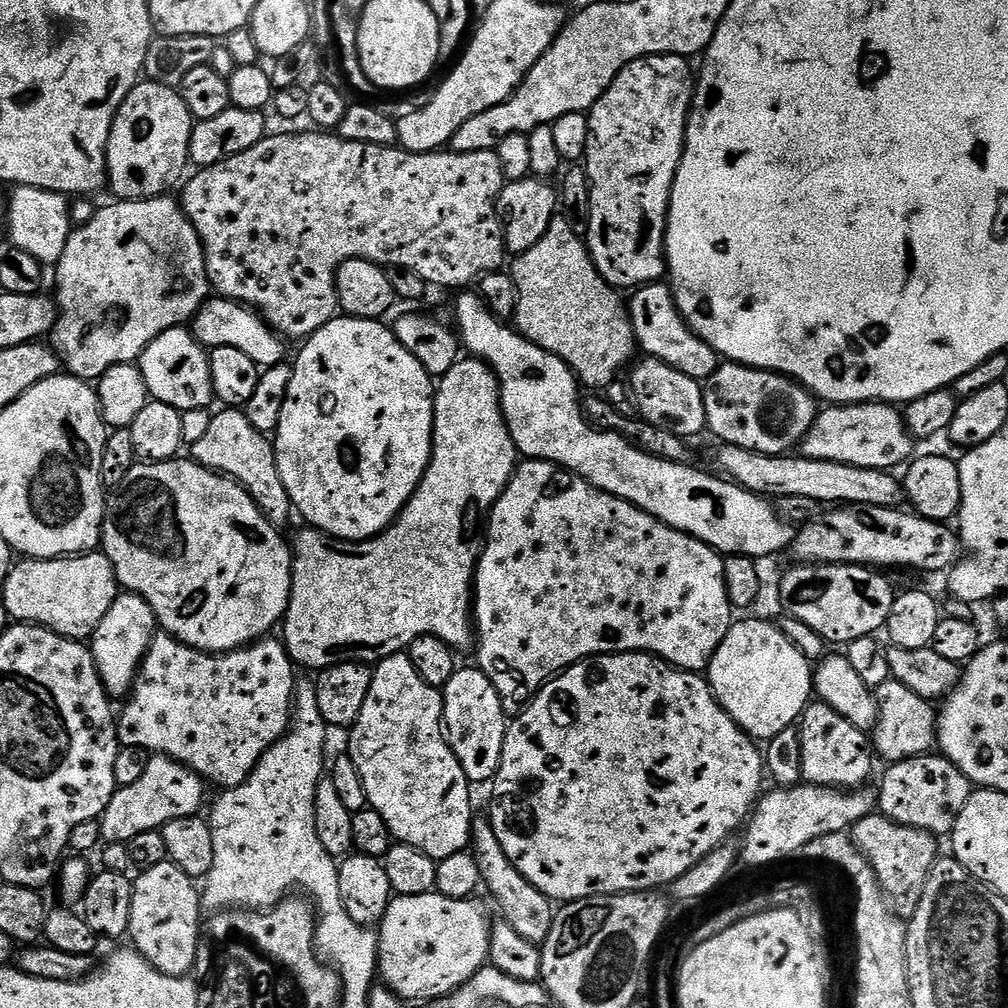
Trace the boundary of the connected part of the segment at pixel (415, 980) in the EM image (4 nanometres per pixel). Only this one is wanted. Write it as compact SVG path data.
M435 890L413 896L393 895L384 919L378 925L380 951L378 953L378 976L390 991L401 1000L439 1001L455 988L461 988L480 968L489 963L488 951L492 937L493 921L476 898L455 900Z

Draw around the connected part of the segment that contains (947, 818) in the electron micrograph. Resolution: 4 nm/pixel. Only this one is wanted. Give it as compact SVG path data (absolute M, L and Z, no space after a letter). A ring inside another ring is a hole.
M925 754L885 767L884 781L878 787L878 812L902 826L926 830L937 838L951 837L958 814L971 798L974 785L943 754Z

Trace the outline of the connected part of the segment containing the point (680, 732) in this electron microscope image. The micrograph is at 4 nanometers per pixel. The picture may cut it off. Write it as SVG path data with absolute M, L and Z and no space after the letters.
M613 652L607 656L582 660L552 677L516 718L508 725L502 746L502 762L491 785L492 796L496 799L490 813L492 829L494 834L498 834L498 842L502 842L506 858L514 862L518 874L522 874L530 886L553 902L585 900L591 896L618 896L621 892L651 893L660 890L663 884L664 887L670 886L682 878L686 870L702 862L702 858L725 843L731 837L728 835L751 817L765 787L764 780L766 784L764 757L757 741L747 736L736 725L734 718L726 714L723 706L716 701L707 679L695 672L686 672L683 668L673 668L659 656L652 656L648 652Z

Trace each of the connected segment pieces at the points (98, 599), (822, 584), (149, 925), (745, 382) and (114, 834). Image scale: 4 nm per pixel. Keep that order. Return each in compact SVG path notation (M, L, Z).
M100 550L78 556L62 556L58 560L21 559L9 568L2 584L2 607L13 621L40 624L52 632L81 642L87 641L98 622L106 618L106 610L110 610L118 595L112 564Z
M796 564L796 567L787 570L785 569L781 578L781 600L784 608L784 612L794 620L798 620L806 624L806 626L810 627L810 629L817 632L820 637L826 641L829 645L832 644L840 644L840 646L847 646L850 642L854 642L858 638L866 638L867 636L876 636L877 633L887 625L888 619L890 618L890 610L894 606L894 602L896 601L897 593L895 591L892 592L892 584L887 580L884 575L879 571L873 570L871 567L862 565L862 564Z
M163 862L158 865L150 866L149 868L143 869L139 875L140 877L135 877L132 885L132 905L130 906L130 926L128 927L131 947L139 952L142 958L146 958L146 962L150 962L150 966L154 966L162 974L166 974L167 976L188 976L189 973L191 973L191 968L194 966L197 967L198 953L202 948L202 945L200 945L200 924L202 928L202 916L200 920L200 912L202 913L201 889L198 887L197 881L193 879L193 877L188 876L177 864L171 862Z
M731 362L721 363L720 367L716 369L716 373L711 376L710 379L703 381L702 384L704 390L704 405L706 406L706 418L708 419L707 431L713 432L717 436L717 441L733 444L738 446L742 450L750 450L751 452L757 452L758 454L766 454L767 456L782 456L793 451L792 448L803 441L804 436L808 432L808 427L816 420L816 414L818 411L817 397L813 396L811 392L802 384L797 384L791 376L782 376L778 372L765 372L762 368L748 368L744 364L733 364Z
M153 755L148 761L146 770L142 773L142 778L125 788L117 787L112 795L112 800L106 806L103 816L99 817L100 835L109 844L122 844L132 840L138 834L144 834L146 831L163 829L164 825L169 824L171 820L181 820L187 816L195 816L201 810L204 804L205 781L201 780L192 769L172 760L168 756Z

